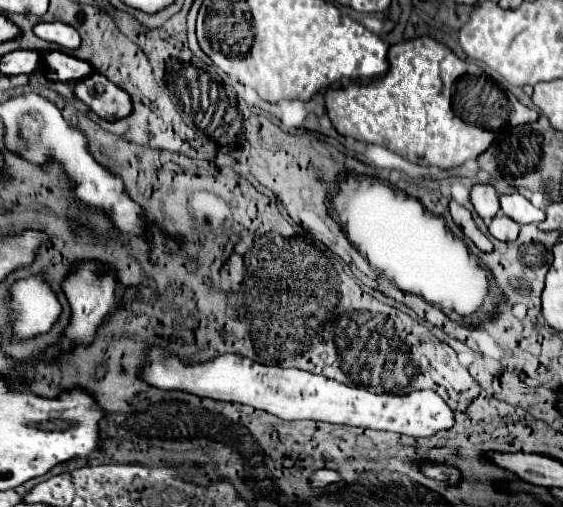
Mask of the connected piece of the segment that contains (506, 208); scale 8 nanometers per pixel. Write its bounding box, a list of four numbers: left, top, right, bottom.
[500,193,544,223]

